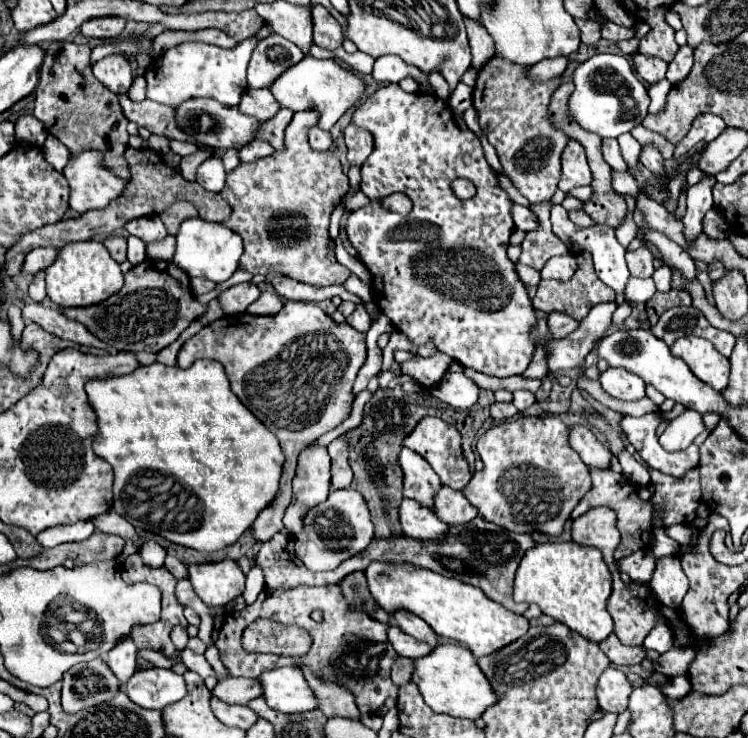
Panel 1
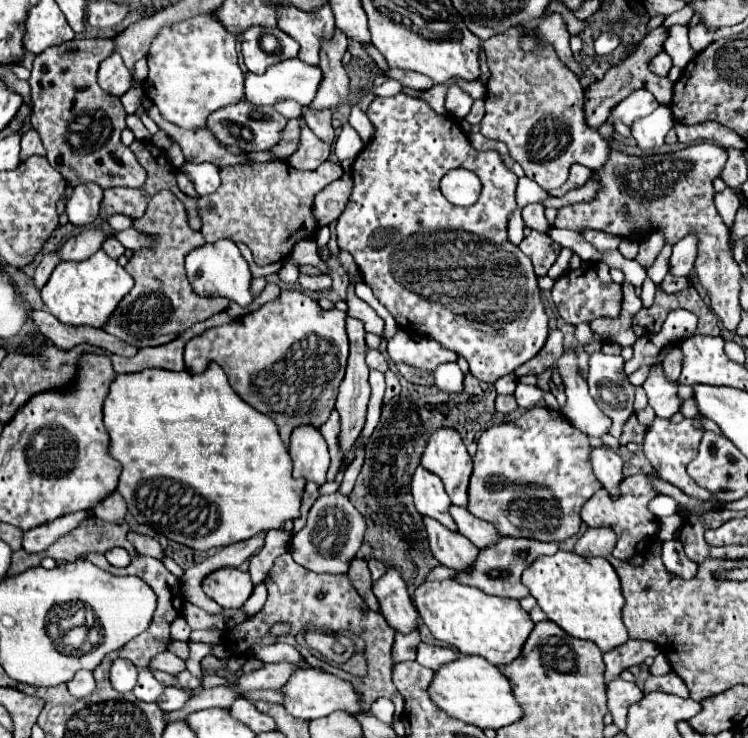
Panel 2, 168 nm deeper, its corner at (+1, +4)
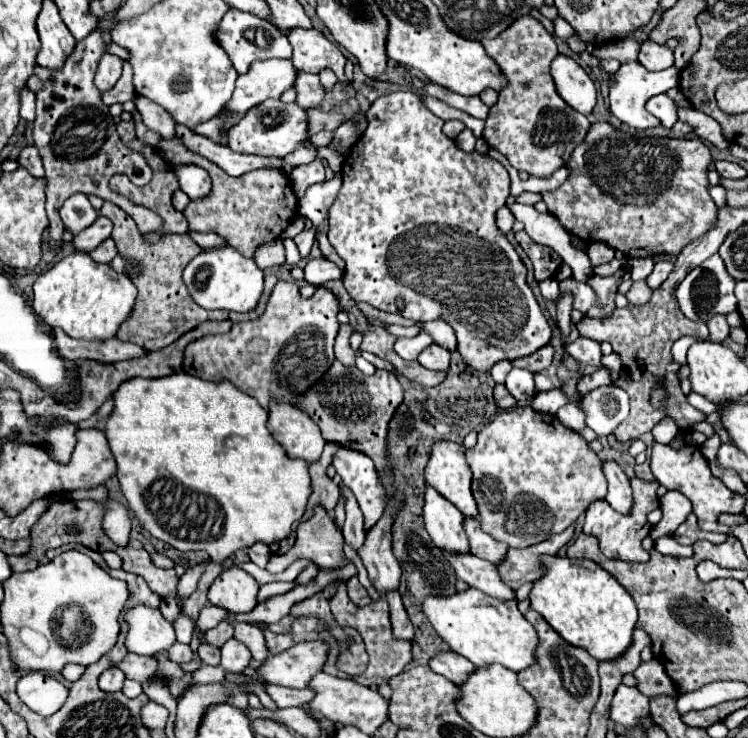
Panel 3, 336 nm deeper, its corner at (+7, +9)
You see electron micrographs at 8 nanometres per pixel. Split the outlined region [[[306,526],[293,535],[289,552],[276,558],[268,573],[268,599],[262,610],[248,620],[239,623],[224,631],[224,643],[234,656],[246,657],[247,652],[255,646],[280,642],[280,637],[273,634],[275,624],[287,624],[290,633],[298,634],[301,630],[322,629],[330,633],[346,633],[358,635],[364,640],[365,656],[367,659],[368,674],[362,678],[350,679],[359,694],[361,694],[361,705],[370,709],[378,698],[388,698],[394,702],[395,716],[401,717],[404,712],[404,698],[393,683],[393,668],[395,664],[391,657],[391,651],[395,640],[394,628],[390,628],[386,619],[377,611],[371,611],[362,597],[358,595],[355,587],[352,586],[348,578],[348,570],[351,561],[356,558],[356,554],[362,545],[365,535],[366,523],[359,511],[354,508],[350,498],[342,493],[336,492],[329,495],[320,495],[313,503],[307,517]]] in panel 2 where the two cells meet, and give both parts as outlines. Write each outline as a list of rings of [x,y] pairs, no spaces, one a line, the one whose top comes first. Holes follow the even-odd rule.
[[[336,492],[320,495],[313,503],[306,526],[293,535],[289,552],[299,565],[318,574],[347,574],[362,545],[366,523],[350,498]]]
[[[290,552],[276,558],[268,573],[268,599],[262,610],[248,620],[224,631],[224,643],[234,656],[246,657],[255,646],[280,642],[280,637],[273,634],[275,624],[287,624],[290,633],[298,634],[301,630],[322,629],[330,633],[358,635],[364,640],[368,674],[362,678],[350,679],[359,694],[361,705],[370,709],[378,698],[388,698],[394,702],[395,716],[404,712],[404,698],[393,683],[395,664],[391,651],[395,640],[394,628],[390,628],[386,619],[377,611],[371,611],[362,597],[352,586],[348,574],[318,574],[299,565]]]

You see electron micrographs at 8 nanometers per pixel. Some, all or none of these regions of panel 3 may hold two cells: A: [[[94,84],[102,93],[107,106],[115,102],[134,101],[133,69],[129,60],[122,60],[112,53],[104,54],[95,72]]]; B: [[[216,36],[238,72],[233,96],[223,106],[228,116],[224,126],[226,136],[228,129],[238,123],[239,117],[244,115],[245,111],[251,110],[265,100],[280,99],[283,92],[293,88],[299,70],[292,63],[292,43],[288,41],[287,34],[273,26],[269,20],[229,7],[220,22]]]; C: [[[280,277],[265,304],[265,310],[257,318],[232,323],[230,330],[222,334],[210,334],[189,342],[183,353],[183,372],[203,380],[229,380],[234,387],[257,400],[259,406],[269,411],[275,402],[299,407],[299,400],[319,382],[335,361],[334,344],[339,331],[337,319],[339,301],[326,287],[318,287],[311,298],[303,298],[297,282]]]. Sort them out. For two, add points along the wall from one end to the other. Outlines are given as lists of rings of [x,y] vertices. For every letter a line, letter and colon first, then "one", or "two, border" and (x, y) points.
A: two, border (123, 60), (118, 79), (112, 87), (102, 93)
B: two, border (290, 59), (271, 58), (256, 60), (246, 71), (238, 75)
C: one

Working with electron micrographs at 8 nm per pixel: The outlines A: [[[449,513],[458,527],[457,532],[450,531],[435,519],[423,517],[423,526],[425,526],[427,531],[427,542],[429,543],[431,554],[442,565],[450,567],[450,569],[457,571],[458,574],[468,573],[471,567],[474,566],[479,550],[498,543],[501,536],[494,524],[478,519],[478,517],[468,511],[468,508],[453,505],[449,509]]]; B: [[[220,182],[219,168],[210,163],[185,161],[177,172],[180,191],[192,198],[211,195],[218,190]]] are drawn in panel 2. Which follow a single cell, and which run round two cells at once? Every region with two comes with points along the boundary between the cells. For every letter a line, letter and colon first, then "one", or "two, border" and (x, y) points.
A: two, border (457, 532), (459, 531), (463, 534), (479, 549)
B: two, border (180, 171), (188, 177), (198, 196)

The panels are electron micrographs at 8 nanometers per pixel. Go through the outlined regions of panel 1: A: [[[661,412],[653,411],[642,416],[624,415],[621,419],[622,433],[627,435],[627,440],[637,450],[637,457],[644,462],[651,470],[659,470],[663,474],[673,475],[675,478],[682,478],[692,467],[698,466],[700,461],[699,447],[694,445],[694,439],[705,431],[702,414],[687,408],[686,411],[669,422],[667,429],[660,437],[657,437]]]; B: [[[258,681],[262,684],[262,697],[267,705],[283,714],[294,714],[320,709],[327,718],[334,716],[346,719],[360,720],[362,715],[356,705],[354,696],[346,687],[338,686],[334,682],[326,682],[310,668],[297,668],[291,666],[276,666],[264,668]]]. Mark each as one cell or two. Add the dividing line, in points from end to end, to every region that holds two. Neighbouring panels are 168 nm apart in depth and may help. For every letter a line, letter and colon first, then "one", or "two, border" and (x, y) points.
A: two, border (659, 437), (658, 442), (670, 450), (684, 449), (692, 444)
B: two, border (302, 668), (302, 674), (315, 695), (318, 707)

